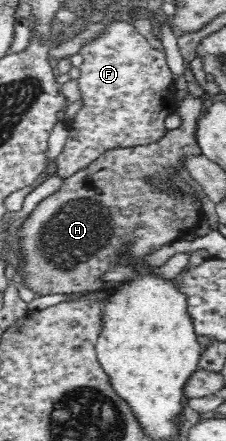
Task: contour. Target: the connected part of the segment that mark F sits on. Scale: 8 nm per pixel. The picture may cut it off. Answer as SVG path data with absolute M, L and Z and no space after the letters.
M113 21L92 42L79 51L83 57L80 64L79 89L83 104L73 119L62 152L57 156L56 175L67 179L78 170L84 169L105 150L145 146L156 143L169 131L164 125L165 119L177 107L174 95L174 77L166 61L166 53L151 48L149 42L138 32L135 25L124 21Z

